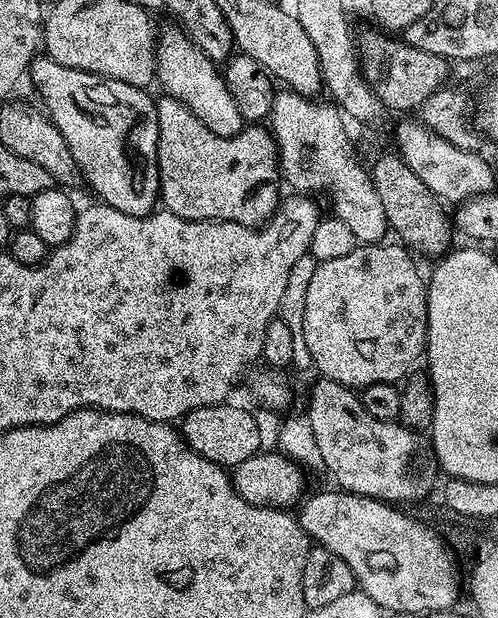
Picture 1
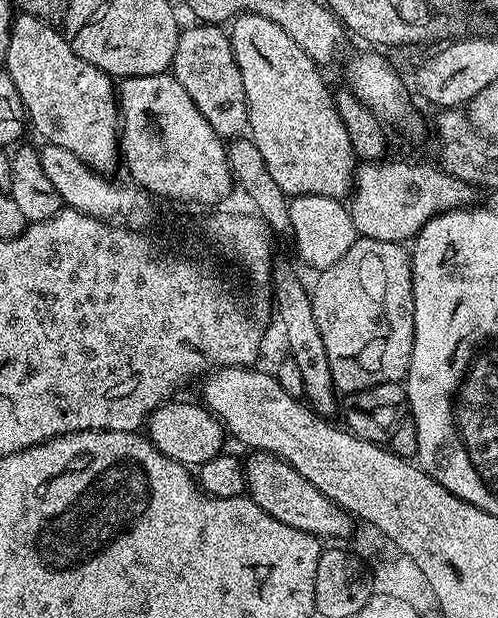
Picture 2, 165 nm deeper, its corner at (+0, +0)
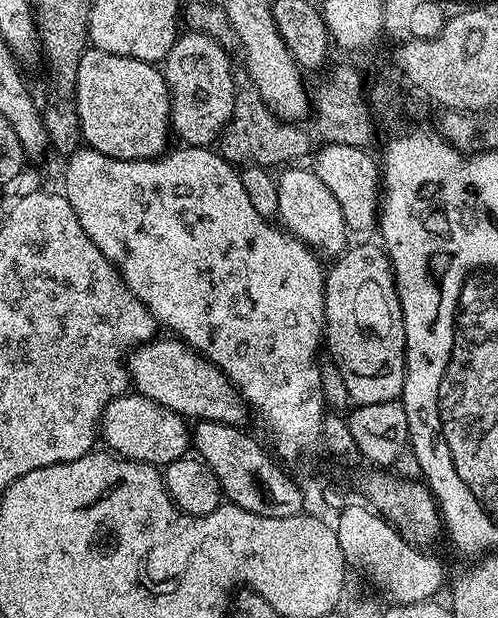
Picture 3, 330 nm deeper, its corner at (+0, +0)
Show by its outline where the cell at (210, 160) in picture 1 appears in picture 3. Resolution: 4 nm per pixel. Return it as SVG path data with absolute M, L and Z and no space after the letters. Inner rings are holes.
M88 47L78 62L76 105L83 143L95 152L119 160L150 160L169 147L168 83L155 64Z

